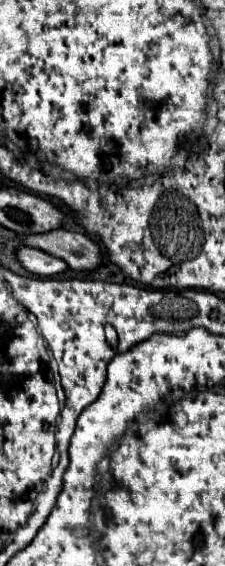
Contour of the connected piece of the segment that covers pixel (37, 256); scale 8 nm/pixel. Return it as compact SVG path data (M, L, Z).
M20 247L18 249L18 259L24 269L28 269L34 275L40 277L52 277L58 273L64 273L68 265L64 261L50 257L50 253L44 253L42 249L32 249L32 247Z

